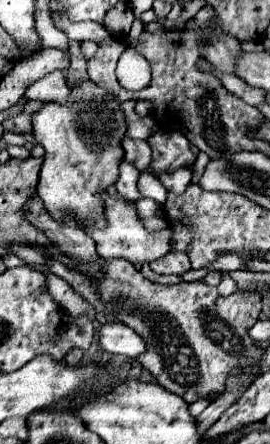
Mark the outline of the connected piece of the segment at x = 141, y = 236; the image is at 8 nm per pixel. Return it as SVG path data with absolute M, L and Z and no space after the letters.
M104 191L104 219L106 227L96 227L96 225L86 225L84 231L94 239L96 251L102 259L128 259L130 263L150 263L160 257L164 257L172 247L172 229L162 229L162 231L148 231L142 223L142 219L136 213L136 203L124 201L124 199L114 199Z

